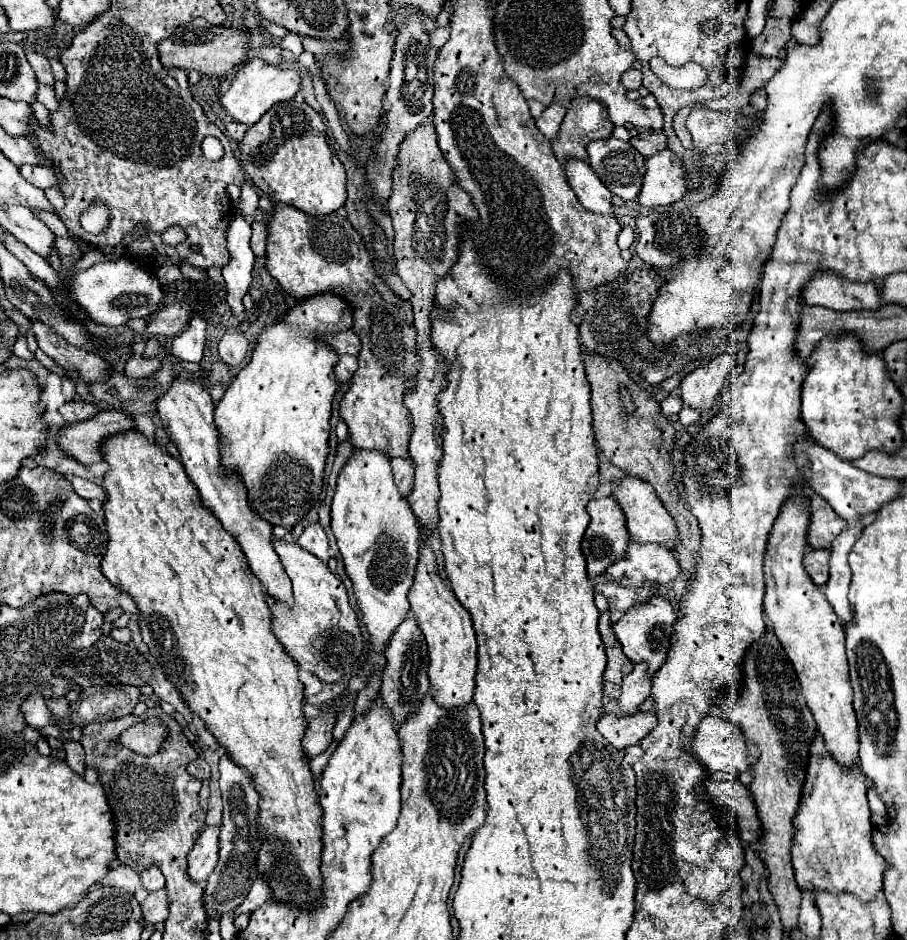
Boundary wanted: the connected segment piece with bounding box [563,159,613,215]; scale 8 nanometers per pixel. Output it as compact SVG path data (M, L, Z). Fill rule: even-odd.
M567 161L563 165L565 173L567 173L567 183L571 185L571 189L575 191L579 203L599 215L611 215L611 197L613 193L603 185L603 181L599 181L599 177L595 177L595 173L591 173L589 165L585 161Z

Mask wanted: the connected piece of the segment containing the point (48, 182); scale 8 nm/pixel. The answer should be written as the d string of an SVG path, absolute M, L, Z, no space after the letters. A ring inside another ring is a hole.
M23 165L23 167L19 167L19 173L31 185L35 185L39 189L47 189L47 187L55 187L57 185L57 175L47 165Z

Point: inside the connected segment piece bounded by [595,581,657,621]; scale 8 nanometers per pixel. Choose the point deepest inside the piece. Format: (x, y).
(620, 599)

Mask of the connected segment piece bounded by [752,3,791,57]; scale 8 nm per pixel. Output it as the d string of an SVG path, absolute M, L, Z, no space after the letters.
M769 3L767 25L763 33L752 41L752 51L761 57L775 57L781 49L791 41L791 19L789 17L773 17L773 3Z

